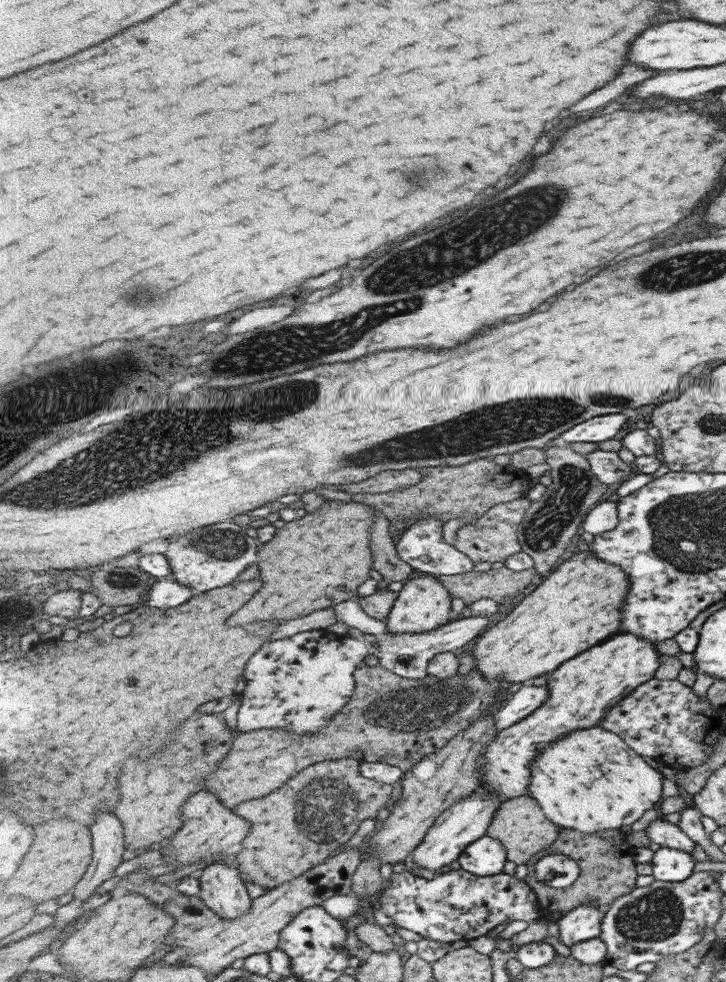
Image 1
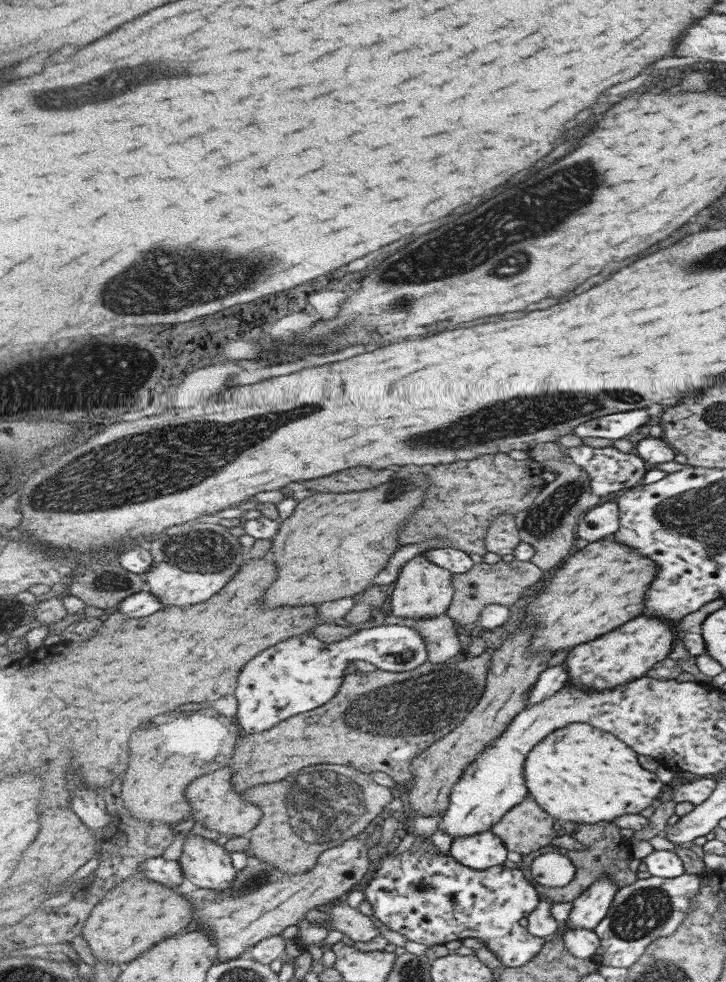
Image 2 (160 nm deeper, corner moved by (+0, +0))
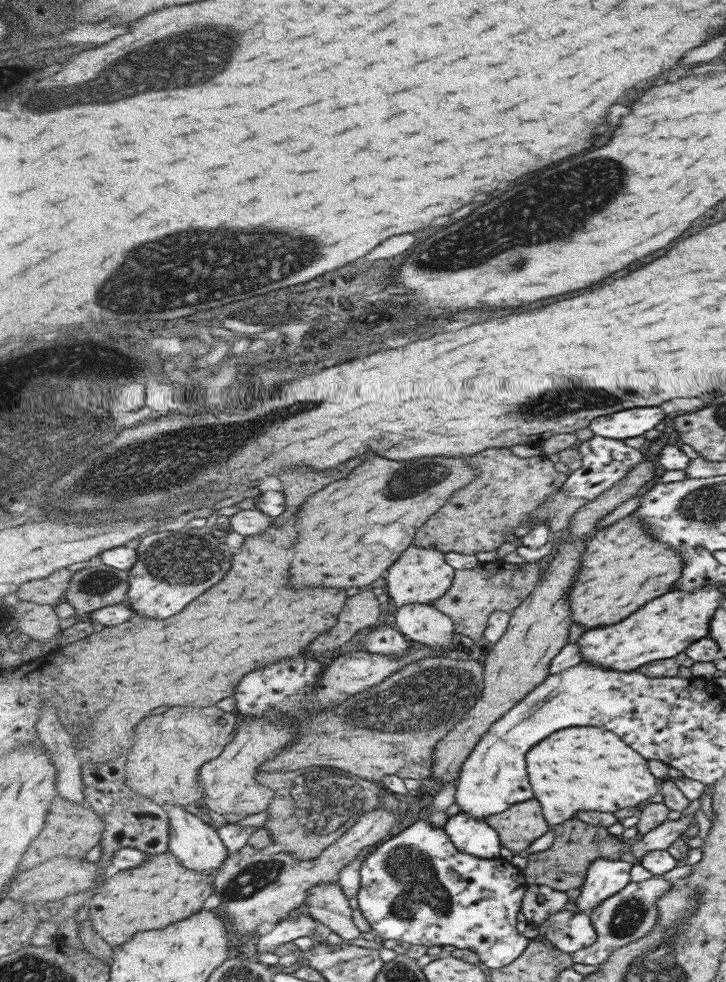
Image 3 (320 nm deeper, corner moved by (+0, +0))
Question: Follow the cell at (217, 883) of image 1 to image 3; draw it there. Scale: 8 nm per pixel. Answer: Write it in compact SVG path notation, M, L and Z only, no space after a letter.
M167 806L171 823L170 852L173 853L186 867L207 873L215 878L223 861L228 857L227 845L223 842L217 829L205 823L206 817L200 815L192 807Z

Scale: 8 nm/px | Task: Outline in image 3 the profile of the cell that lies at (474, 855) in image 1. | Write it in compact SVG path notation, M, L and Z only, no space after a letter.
M458 812L443 827L460 851L479 858L499 858L503 847L500 834L486 820Z

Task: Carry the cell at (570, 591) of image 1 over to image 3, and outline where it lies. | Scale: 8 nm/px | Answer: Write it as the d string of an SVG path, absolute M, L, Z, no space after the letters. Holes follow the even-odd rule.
M635 514L607 526L587 541L587 549L581 557L578 581L570 592L570 601L575 610L573 622L589 632L597 626L619 624L636 613L654 598L663 596L684 576L685 558L669 543L649 534L647 526L639 522ZM611 606L611 608L599 608ZM619 606L619 608L613 608ZM577 618L577 620L575 620Z

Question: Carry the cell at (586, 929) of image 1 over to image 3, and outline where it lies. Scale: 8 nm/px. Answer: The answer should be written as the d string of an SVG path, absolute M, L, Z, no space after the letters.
M598 858L588 868L585 884L575 900L578 912L591 914L604 900L621 892L631 882L633 863Z

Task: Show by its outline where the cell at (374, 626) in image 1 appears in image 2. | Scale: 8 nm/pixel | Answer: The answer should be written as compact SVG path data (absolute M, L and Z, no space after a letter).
M392 614L386 618L380 618L380 621L385 625L411 627L421 637L425 637L428 660L431 662L445 664L463 651L458 636L460 633L459 627L448 614L423 618L423 620L403 618Z

